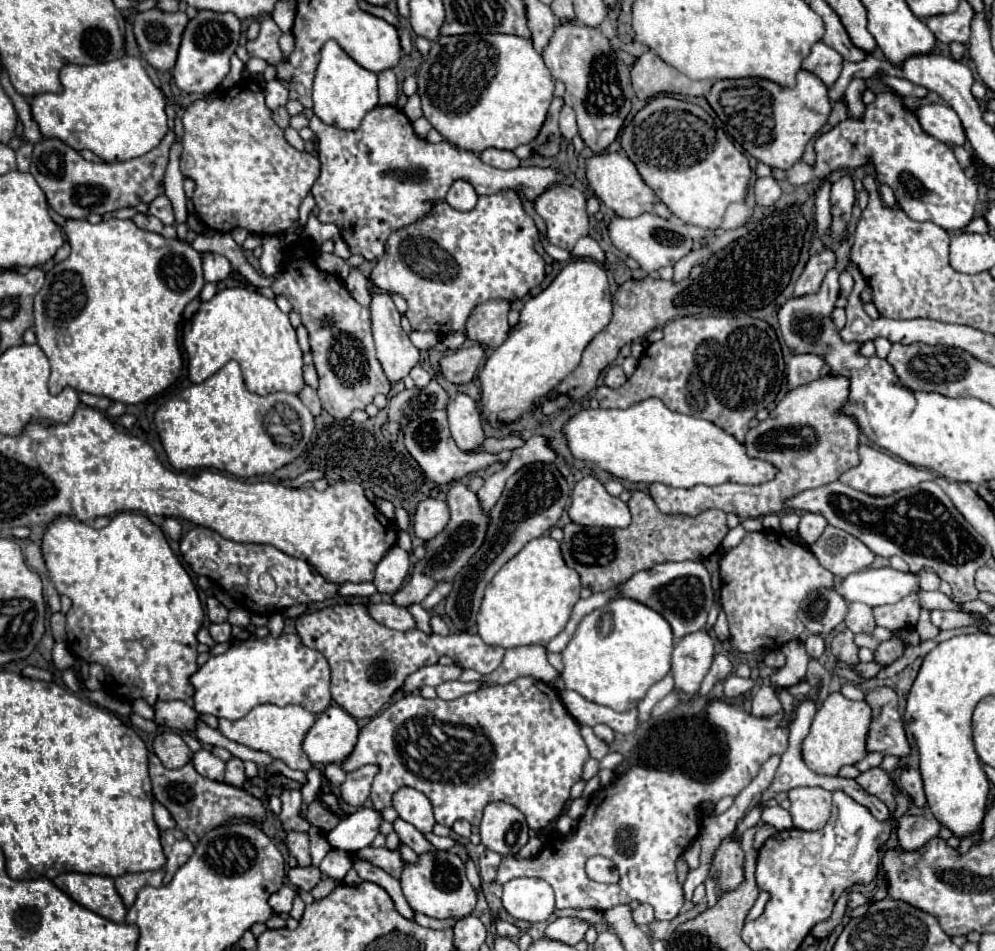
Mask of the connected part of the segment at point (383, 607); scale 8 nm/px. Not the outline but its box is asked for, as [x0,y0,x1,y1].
[368,603,416,631]

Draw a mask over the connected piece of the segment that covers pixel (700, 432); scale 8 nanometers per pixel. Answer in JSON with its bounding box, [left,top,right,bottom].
[562,399,776,487]

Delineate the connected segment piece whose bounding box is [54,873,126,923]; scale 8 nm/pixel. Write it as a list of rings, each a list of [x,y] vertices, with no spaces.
[[[62,873],[54,879],[54,885],[68,893],[76,903],[86,909],[114,921],[124,923],[126,907],[114,887],[114,879],[106,875],[84,875],[84,873]]]

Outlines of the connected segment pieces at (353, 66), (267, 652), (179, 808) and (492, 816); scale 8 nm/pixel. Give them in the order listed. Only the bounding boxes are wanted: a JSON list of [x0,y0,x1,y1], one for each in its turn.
[[314,40,378,131],[190,635,332,721],[150,753,266,845],[480,801,528,855]]

